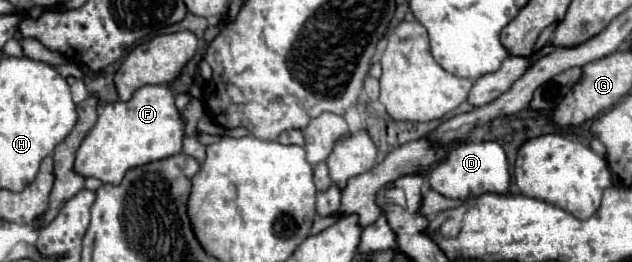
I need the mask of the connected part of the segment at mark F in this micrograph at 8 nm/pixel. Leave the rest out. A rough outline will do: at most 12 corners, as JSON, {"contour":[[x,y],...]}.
{"contour":[[168,85],[100,109],[76,151],[82,177],[180,153],[184,121]]}

